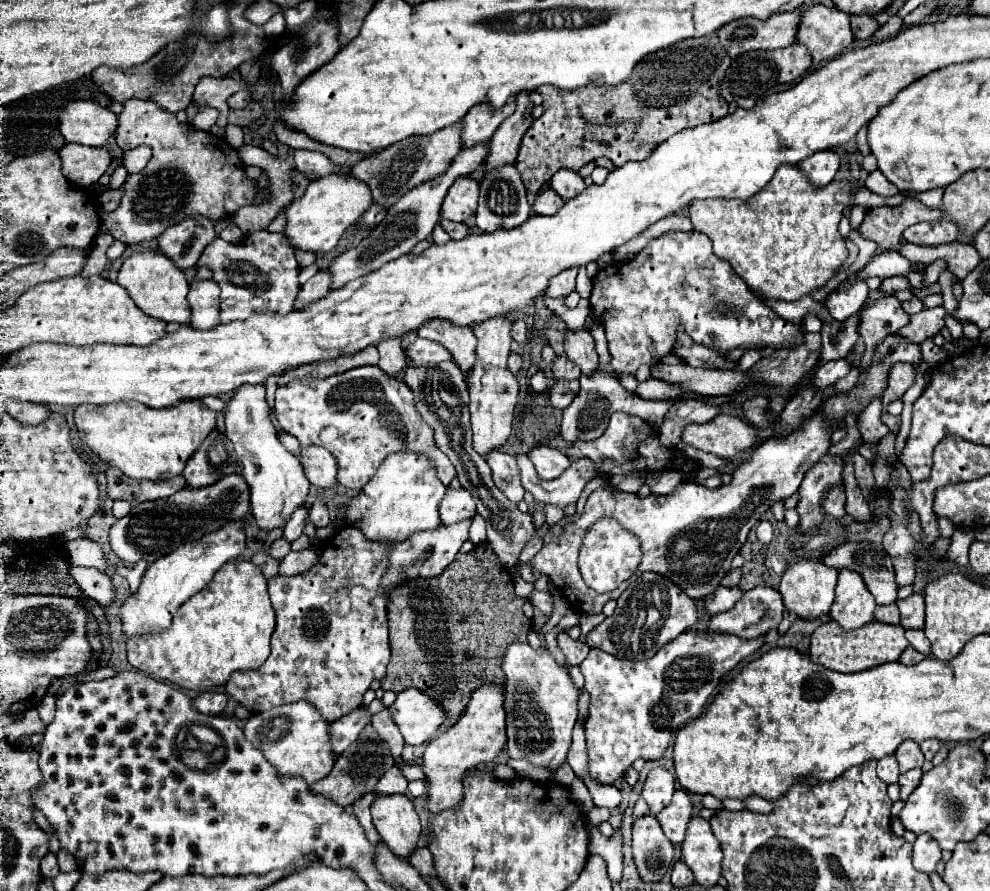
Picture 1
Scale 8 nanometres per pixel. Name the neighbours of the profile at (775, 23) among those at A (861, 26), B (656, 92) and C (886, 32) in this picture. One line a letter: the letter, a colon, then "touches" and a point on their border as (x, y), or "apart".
A: apart
B: touches (722, 47)
C: apart

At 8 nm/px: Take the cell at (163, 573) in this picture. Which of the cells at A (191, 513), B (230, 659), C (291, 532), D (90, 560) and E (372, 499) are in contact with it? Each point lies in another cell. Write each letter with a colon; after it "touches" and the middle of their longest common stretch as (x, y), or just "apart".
A: touches (195, 540)
B: touches (182, 604)
C: apart
D: apart
E: apart

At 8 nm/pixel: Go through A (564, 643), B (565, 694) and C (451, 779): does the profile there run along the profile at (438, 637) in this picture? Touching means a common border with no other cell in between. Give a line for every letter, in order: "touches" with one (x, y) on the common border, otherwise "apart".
A: apart
B: touches (503, 657)
C: touches (476, 688)

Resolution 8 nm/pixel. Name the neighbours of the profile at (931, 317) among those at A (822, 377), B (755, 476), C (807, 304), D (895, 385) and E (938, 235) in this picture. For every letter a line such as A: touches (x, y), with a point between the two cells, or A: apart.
A: apart
B: touches (908, 338)
C: apart
D: apart
E: apart

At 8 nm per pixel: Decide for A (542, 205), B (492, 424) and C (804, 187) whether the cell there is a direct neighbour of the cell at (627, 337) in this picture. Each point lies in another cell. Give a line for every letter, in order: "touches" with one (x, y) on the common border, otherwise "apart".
A: apart
B: apart
C: touches (727, 261)

